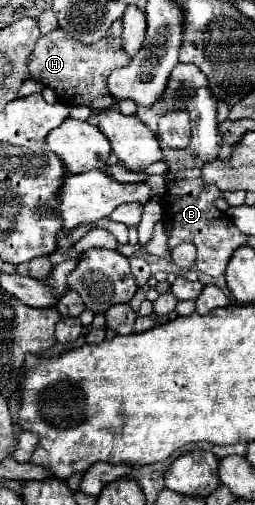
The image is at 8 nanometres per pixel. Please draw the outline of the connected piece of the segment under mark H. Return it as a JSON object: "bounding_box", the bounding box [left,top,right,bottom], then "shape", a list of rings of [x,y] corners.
{"bounding_box":[28,28,130,110],"shape":[[[56,28],[54,32],[40,36],[34,52],[28,58],[28,78],[52,88],[58,100],[66,106],[88,106],[92,110],[106,110],[114,104],[110,92],[106,90],[106,78],[112,70],[122,68],[130,62],[120,44],[120,34],[112,32],[102,42],[82,46],[68,36],[68,32]]]}

